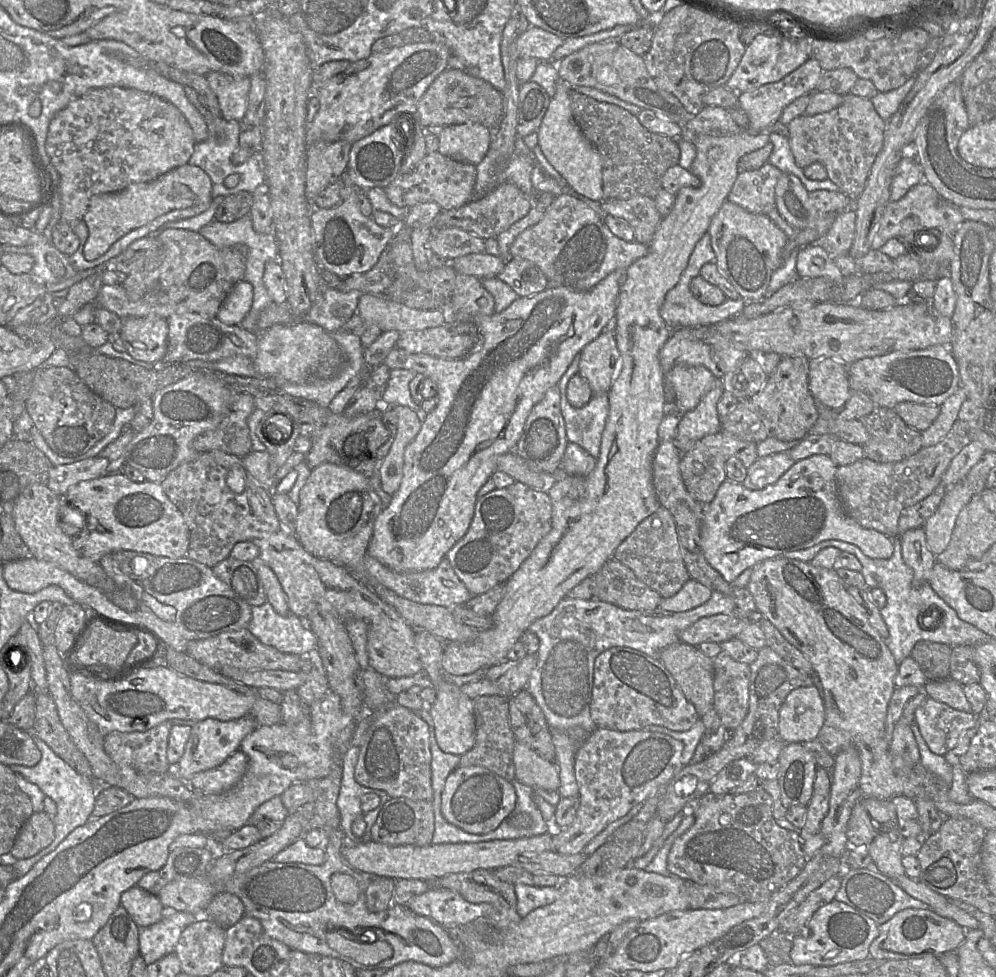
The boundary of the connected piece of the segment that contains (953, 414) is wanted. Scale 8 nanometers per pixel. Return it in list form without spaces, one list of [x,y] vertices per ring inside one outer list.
[[[961,387],[949,396],[940,405],[940,413],[929,428],[921,432],[922,446],[929,447],[942,440],[950,431],[953,423],[958,419],[961,404],[965,401],[966,394]]]

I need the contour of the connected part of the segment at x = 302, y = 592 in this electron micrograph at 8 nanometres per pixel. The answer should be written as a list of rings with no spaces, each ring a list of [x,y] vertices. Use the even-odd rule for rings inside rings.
[[[220,450],[197,452],[172,470],[160,485],[182,513],[188,527],[186,558],[212,568],[230,556],[236,543],[253,542],[259,548],[259,558],[277,576],[291,614],[305,620],[310,611],[320,606],[343,621],[349,618],[364,620],[368,625],[367,653],[372,669],[387,679],[413,676],[423,671],[415,647],[415,630],[349,570],[307,552],[294,533],[282,527],[271,496],[246,472],[242,458]],[[229,468],[237,468],[242,474],[244,489],[240,493],[231,491],[226,485]]]

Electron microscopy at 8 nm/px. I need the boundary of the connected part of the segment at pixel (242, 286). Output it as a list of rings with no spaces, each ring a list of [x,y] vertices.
[[[246,280],[236,283],[223,304],[217,318],[226,325],[240,325],[253,303],[253,286]]]

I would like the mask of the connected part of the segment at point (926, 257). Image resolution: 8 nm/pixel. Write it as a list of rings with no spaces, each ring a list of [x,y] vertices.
[[[915,233],[897,238],[904,243],[907,252],[919,262],[922,279],[937,281],[943,275],[949,275],[954,255],[952,235],[940,233],[941,238],[937,247],[930,252],[917,246]]]

